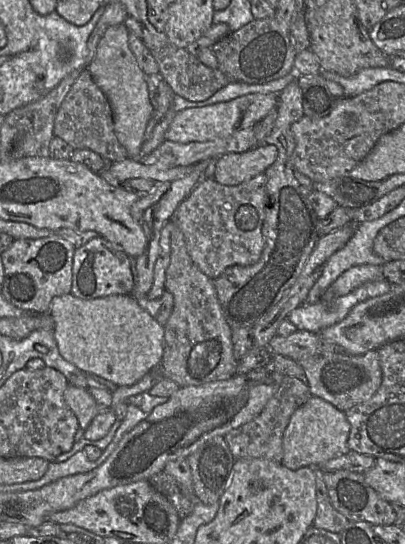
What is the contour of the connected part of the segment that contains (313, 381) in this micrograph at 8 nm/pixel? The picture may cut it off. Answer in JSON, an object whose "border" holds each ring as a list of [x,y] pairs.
{"border":[[[298,329],[288,336],[276,334],[269,342],[269,349],[273,354],[291,358],[298,363],[304,370],[311,394],[343,412],[372,397],[382,382],[378,350],[361,355],[348,354],[324,341],[319,334]]]}

